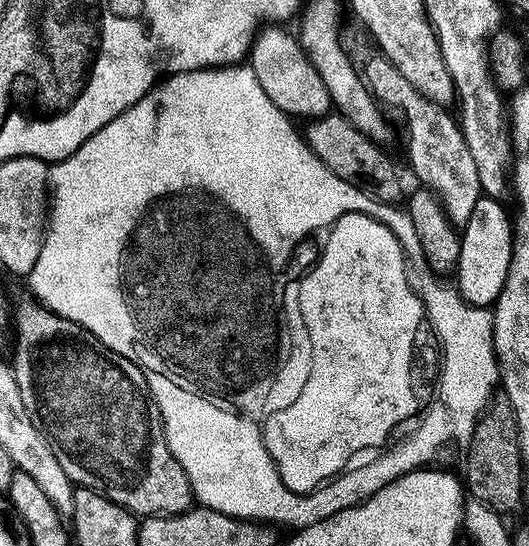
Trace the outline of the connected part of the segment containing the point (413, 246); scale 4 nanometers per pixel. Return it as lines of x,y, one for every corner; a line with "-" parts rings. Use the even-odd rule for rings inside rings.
237,65
237,66
235,66
235,67
225,67
225,68
223,68
223,69
209,69
209,70
207,70
207,71
191,71
191,72
190,72
190,73
186,73
186,74
185,74
185,75
173,75
173,76
171,76
171,77
168,77
168,78
165,78
165,79
164,79
164,80
163,80
163,82
161,82
161,83
160,83
160,84
159,84
159,85
157,85
157,86
155,86
155,87
153,87
153,89
152,89
152,91
151,91
151,93
149,93
149,94
148,94
148,96
146,96
146,98
145,98
145,99
143,99
143,100
142,100
142,101
138,101
138,105
134,105
134,106
133,106
133,107
132,107
132,108
130,108
130,110
128,110
128,111
127,111
127,112
126,112
126,113
122,113
122,117
118,117
118,118
117,118
117,119
115,119
115,120
114,120
114,121
110,121
110,125
106,125
106,129
102,129
102,130
101,130
101,131
99,131
99,132
98,132
98,133
97,133
97,135
95,135
95,136
94,136
94,137
90,137
90,141
86,141
86,145
82,145
82,149
78,149
78,153
74,153
74,154
73,154
73,155
72,155
72,156
70,156
70,158
69,158
69,159
66,159
66,160
64,160
64,162
62,162
62,163
58,163
58,164
55,164
55,166
53,166
53,167
52,167
52,168
51,168
51,171
50,171
50,183
51,183
51,186
52,186
52,187
53,187
53,188
54,188
54,206
53,206
53,207
52,207
52,208
51,208
51,211
50,211
50,226
49,226
49,227
48,227
48,228
47,228
47,231
46,231
46,245
45,245
45,246
44,246
44,248
43,248
43,249
42,249
42,257
38,257
38,265
37,265
37,266
36,266
36,267
35,267
35,269
34,269
34,270
32,270
32,274
31,274
31,276
30,276
30,282
32,282
32,291
33,291
33,293
32,293
32,292
31,292
31,294
32,294
32,295
33,295
33,296
35,296
35,298
36,298
36,299
37,299
37,300
39,300
39,302
40,302
40,303
41,303
41,304
43,304
43,306
45,306
45,307
47,307
47,308
48,308
48,310
49,310
49,311
51,311
51,312
52,312
52,314
54,314
54,315
59,315
59,316
60,316
60,318
62,318
62,319
69,319
69,320
70,320
70,321
71,321
71,323
76,323
76,324
78,324
78,326
79,326
79,327
82,327
82,328
84,328
84,330
85,330
85,331
87,331
87,332
88,332
88,334
89,334
89,335
91,335
91,336
92,336
92,338
93,338
93,339
95,339
95,340
96,340
96,342
97,342
97,343
99,343
99,344
100,344
100,346
101,346
101,347
103,347
103,348
105,348
105,349
107,349
107,350
108,350
108,351
109,351
109,352
111,352
111,354
112,354
112,355
113,355
113,356
116,356
116,357
119,357
119,358
121,358
121,359
123,359
123,360
125,360
125,361
127,361
127,362
130,362
130,363
132,363
132,364
134,364
134,365
135,365
135,366
136,366
136,367
139,367
139,369
140,369
140,371
141,371
141,372
142,372
142,374
144,374
144,376
145,376
145,377
146,377
146,381
147,381
147,382
148,382
148,388
150,388
150,390
151,390
151,391
152,391
152,398
153,398
153,399
155,399
155,401
156,401
156,408
157,408
157,409
159,409
159,411
160,411
160,416
162,416
162,418
163,418
163,419
164,419
164,435
165,435
165,437
166,437
166,438
167,438
167,439
168,439
168,444
169,444
169,445
170,445
170,449
171,449
171,450
172,450
172,452
173,452
173,453
174,453
174,457
175,457
175,458
176,458
176,459
177,459
177,460
178,460
178,461
179,461
179,463
180,463
180,464
181,464
181,465
182,465
182,469
183,469
183,470
184,470
184,472
185,472
185,473
186,473
186,477
187,477
187,478
188,478
188,480
189,480
189,481
190,481
190,485
191,485
191,486
192,486
192,493
193,493
193,496
195,496
195,498
196,498
196,499
197,499
197,500
198,500
198,503
199,503
199,506
200,506
200,507
201,507
201,508
204,508
204,509
207,509
207,510
209,510
209,511
217,511
217,512
218,512
218,513
222,513
222,514
223,514
223,515
225,515
225,516
226,516
226,517
234,517
234,518
235,518
235,519
251,519
251,520
252,520
252,522
253,522
253,523
263,523
263,524
265,524
265,525
279,525
279,526
280,526
280,527
281,527
281,528
283,528
283,527
282,527
282,526
284,526
284,527
292,527
292,528
291,528
291,529
303,529
303,528
306,528
306,527
309,527
309,526
310,526
310,525
318,525
318,524
319,524
319,523
321,523
321,522
322,522
322,521
326,521
326,520
327,520
327,519
329,519
329,518
330,518
330,517
338,517
338,513
346,513
346,509
354,509
354,508
355,508
355,507
357,507
357,506
358,506
358,505
362,505
362,504
363,504
363,503
365,503
365,502
366,502
366,501
370,501
370,500
371,500
371,499
373,499
373,498
374,498
374,497
375,497
375,496
376,496
376,495
377,495
377,493
378,493
378,492
380,492
380,491
381,491
381,490
382,490
382,489
386,489
386,485
390,485
390,484
391,484
391,483
393,483
393,482
394,482
394,481
395,481
395,480
396,480
396,479
401,479
401,478
402,478
402,477
403,477
403,475
409,475
409,474
410,474
410,473
411,473
411,472
412,472
412,471
419,471
419,470
421,470
421,469
424,469
424,468
427,468
427,467
428,467
428,466
429,466
429,464
431,464
431,463
428,463
428,462
430,462
430,461
431,461
431,459
432,459
432,458
434,458
434,457
435,457
435,455
436,455
436,451
440,451
440,450
442,450
442,449
443,449
443,447
444,447
444,446
446,446
446,445
447,445
447,443
448,443
448,442
450,442
450,441
451,441
451,439
457,439
457,441
458,441
458,442
460,442
460,443
461,443
461,445
467,445
467,444
469,444
469,443
471,443
471,441
472,441
472,434
474,434
474,433
475,433
475,432
476,432
476,425
477,425
477,423
479,423
479,422
480,422
480,420
481,420
481,418
482,418
482,416
483,416
483,414
484,414
484,412
485,412
485,411
487,411
487,409
488,409
488,405
489,405
489,403
491,403
491,402
492,402
492,400
493,400
493,398
494,398
494,396
495,396
495,395
496,395
496,394
497,394
497,391
498,391
498,388
499,388
499,387
500,387
500,386
501,386
501,383
502,383
502,380
501,380
501,377
500,377
500,363
499,363
499,362
498,362
498,360
497,360
497,359
496,359
496,346
495,346
495,345
494,345
494,327
495,327
495,325
494,325
494,323
493,323
493,312
492,312
492,311
491,311
491,310
488,310
488,309
485,309
485,308
482,308
482,307
472,307
472,306
470,306
470,304
469,304
469,303
466,303
466,302
465,302
465,301
464,301
464,298
463,298
463,297
461,297
461,296
460,296
460,292
459,292
459,290
457,290
457,288
456,288
456,287
455,287
455,286
453,286
453,284
452,284
452,283
451,283
451,282
448,282
448,281
444,281
444,282
442,282
442,279
441,279
441,276
439,276
439,275
435,275
435,274
434,274
434,273
433,273
433,271
432,271
432,270
431,270
431,269
430,269
430,265
429,265
429,264
428,264
428,262
427,262
427,261
426,261
426,253
422,253
422,241
418,241
418,232
417,232
417,231
415,231
415,229
414,229
414,221
413,221
413,220
412,220
412,219
411,219
411,218
410,218
410,216
409,216
409,215
408,215
408,212
407,212
407,210
404,210
404,209
401,209
401,208
400,208
400,207
399,207
399,206
396,206
396,205
393,205
393,204
390,204
390,203
380,203
380,202
378,202
378,201
377,201
377,199
371,199
371,197
370,197
370,196
368,196
368,195
367,195
367,194
366,194
366,193
362,193
362,192
361,192
361,191
359,191
359,190
358,190
358,189
354,189
354,185
350,185
350,184
349,184
349,183
347,183
347,182
346,182
346,181
342,181
342,177
334,177
334,173
330,173
330,169
326,169
326,165
325,165
325,164
324,164
324,163
323,163
323,161
321,161
321,159
320,159
320,158
319,158
319,157
317,157
317,156
316,156
316,155
315,155
315,154
314,154
314,152
312,152
312,150
311,150
311,149
309,149
309,147
308,147
308,144
307,144
307,142
306,142
306,139
305,139
305,136
304,136
304,135
303,135
303,134
301,134
301,132
300,132
300,135
299,135
299,133
298,133
298,132
296,132
296,131
295,131
295,129
294,129
294,128
292,128
292,126
294,126
294,123
293,123
293,120
292,120
292,119
291,119
291,118
289,118
289,116
286,116
286,115
284,115
284,114
282,114
282,113
281,113
281,112
280,112
280,111
279,111
279,110
278,110
278,108
276,108
276,106
275,106
275,105
274,105
274,101
270,101
270,97
266,97
266,89
262,89
262,85
258,85
258,77
257,77
257,76
256,76
256,75
255,75
255,73
254,73
254,72
252,72
252,69
251,69
251,66
248,66
248,65
-
360,216
362,216
362,217
371,217
371,219
376,219
376,220
378,220
378,221
379,221
379,222
380,222
380,223
381,223
381,224
382,224
382,225
386,225
386,229
390,229
390,230
391,230
391,231
394,231
394,232
395,232
395,233
396,233
396,236
397,236
397,237
398,237
398,241
399,241
399,242
400,242
400,244
401,244
401,245
402,245
402,249
403,249
403,250
404,250
404,257
405,257
405,259
407,259
407,260
408,260
408,280
409,280
409,281
410,281
410,285
411,285
411,286
412,286
412,288
413,288
413,289
414,289
414,293
415,293
415,294
416,294
416,295
419,295
419,297
420,297
420,299
421,299
421,301
422,301
422,302
424,302
424,310
425,310
425,312
426,312
426,319
427,319
427,322
428,322
428,323
429,323
429,324
430,324
430,326
431,326
431,328
432,328
432,330
433,330
433,331
435,331
435,333
436,333
436,338
437,338
437,339
439,339
439,340
440,340
440,342
441,342
441,344
442,344
442,366
441,366
441,369
440,369
440,385
439,385
439,388
438,388
438,403
441,403
441,405
442,405
442,406
444,406
444,415
445,415
445,417
446,417
446,418
448,418
448,419
436,419
436,420
434,420
434,421
433,421
433,423
432,423
432,428
430,428
430,429
429,429
429,431
428,431
428,432
426,432
426,433
425,433
425,435
424,435
424,436
422,436
422,437
421,437
421,439
420,439
420,440
418,440
418,441
417,441
417,443
416,443
416,451
392,451
392,452
390,452
390,453
389,453
389,455
388,455
388,456
386,456
386,457
385,457
385,459
376,459
376,460
374,460
374,461
373,461
373,463
368,463
368,464
366,464
366,465
365,465
365,467
356,467
356,466
353,466
353,467
352,467
352,468
351,468
351,469
348,469
348,470
345,470
345,471
344,471
344,472
343,472
343,473
341,473
341,474
339,474
339,475
337,475
337,476
336,476
336,478
335,478
335,479
333,479
333,480
331,480
331,482
329,482
329,483
328,483
328,484
327,484
327,485
325,485
325,486
323,486
323,487
319,487
319,489
317,489
317,491
314,491
314,492
312,492
312,494
310,494
310,495
299,495
299,494
298,494
298,493
290,493
290,489
286,489
286,485
282,485
282,477
278,477
278,473
277,473
277,472
276,472
276,470
274,470
274,467
273,467
273,465
272,465
272,462
270,462
270,460
269,460
269,459
268,459
268,455
267,455
267,453
266,453
266,452
265,452
265,446
263,446
263,445
262,445
262,439
263,439
263,438
262,438
262,437
258,437
258,424
257,424
257,418
258,418
258,417
260,417
260,409
261,409
261,406
262,406
262,404
263,404
263,403
264,403
264,399
265,399
265,397
268,397
268,396
269,396
269,395
270,395
270,389
271,389
271,388
272,388
272,387
273,387
273,386
275,386
275,382
274,382
274,380
272,380
272,371
273,371
273,362
274,362
274,361
275,361
275,359
277,359
277,355
276,355
276,353
277,353
277,351
280,351
280,339
276,339
276,335
278,335
278,334
279,334
279,332
278,332
278,327
276,327
276,325
275,325
275,315
274,315
274,313
272,313
272,312
271,312
271,311
270,311
270,301
271,301
271,300
272,300
272,298
274,298
274,288
273,288
273,287
272,287
272,285
271,285
271,282
272,282
272,273
273,273
273,271
274,271
274,270
277,270
277,269
278,269
278,268
279,268
279,267
292,267
292,269
294,269
294,267
298,267
298,263
300,263
300,261
302,261
302,255
304,255
304,251
306,251
306,247
308,247
308,249
310,249
310,247
312,247
312,231
311,231
311,229
313,229
313,227
319,227
319,226
320,226
320,224
324,224
324,223
328,223
328,221
332,221
332,225
334,225
334,231
336,231
336,229
337,229
337,227
340,227
340,223
342,223
342,222
343,222
343,221
344,221
344,219
347,219
347,218
357,218
357,217
360,217

